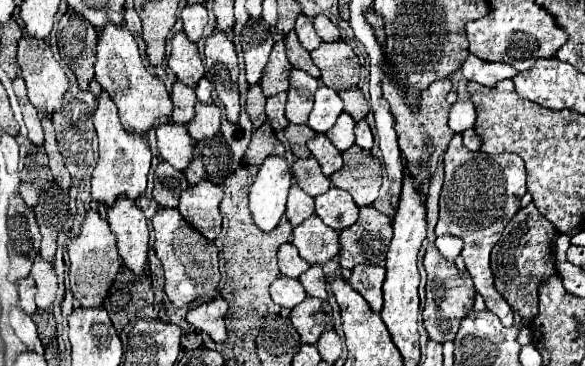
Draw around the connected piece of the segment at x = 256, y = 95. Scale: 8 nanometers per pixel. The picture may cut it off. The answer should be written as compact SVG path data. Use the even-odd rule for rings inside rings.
M252 84L248 90L248 98L246 98L246 112L254 124L254 128L258 128L260 124L266 122L266 96L262 94L262 86L260 84Z

